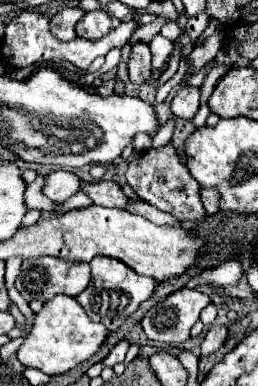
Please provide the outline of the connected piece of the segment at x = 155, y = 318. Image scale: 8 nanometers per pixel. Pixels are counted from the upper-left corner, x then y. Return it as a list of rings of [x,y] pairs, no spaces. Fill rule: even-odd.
[[[181,288],[153,306],[141,320],[149,340],[163,344],[179,344],[189,338],[191,326],[199,320],[201,310],[209,304],[209,296],[197,290]]]

